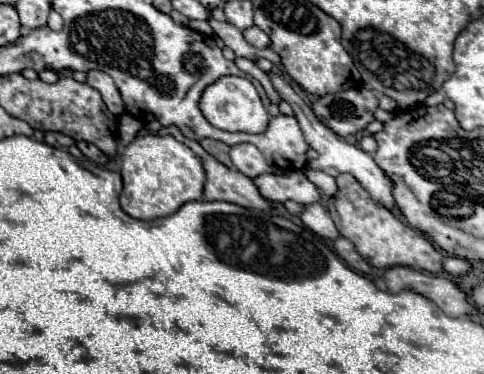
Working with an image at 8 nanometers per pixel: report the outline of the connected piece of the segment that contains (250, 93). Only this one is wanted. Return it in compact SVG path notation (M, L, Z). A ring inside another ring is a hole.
M225 75L219 77L215 83L207 85L201 101L199 101L203 117L217 129L223 131L245 131L245 133L263 133L269 115L265 113L265 107L261 103L261 97L255 89L255 85L247 77L237 77L237 75Z

